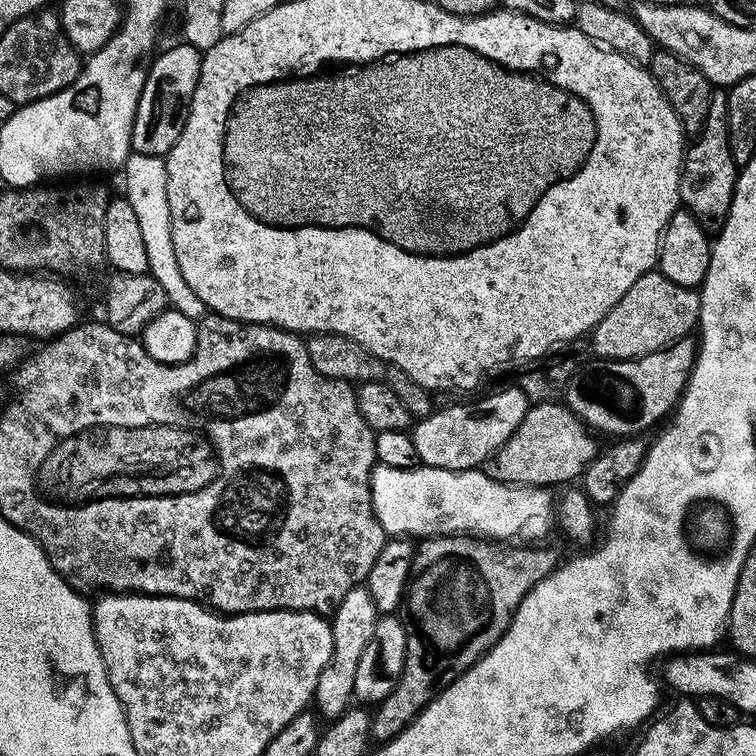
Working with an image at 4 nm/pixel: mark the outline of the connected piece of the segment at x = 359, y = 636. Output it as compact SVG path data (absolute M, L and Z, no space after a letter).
M364 586L350 590L350 594L346 594L335 612L331 613L332 653L330 662L322 670L316 682L314 697L315 711L321 717L324 715L325 721L331 722L343 712L348 711L350 701L353 699L352 687L354 686L354 674L358 670L358 658L362 654L362 646L366 646L366 642L370 642L370 634L374 634L377 619L378 613L374 606L374 600L370 598L368 589Z

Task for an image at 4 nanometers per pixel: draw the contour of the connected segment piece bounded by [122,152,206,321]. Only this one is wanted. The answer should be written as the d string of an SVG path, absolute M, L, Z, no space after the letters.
M132 152L124 161L122 169L124 175L124 188L126 199L130 206L134 206L134 214L142 229L142 239L146 245L146 258L148 259L148 272L166 290L169 305L186 314L186 318L199 321L205 315L206 309L203 302L190 290L186 278L182 278L182 270L178 270L178 258L174 254L174 238L170 226L170 202L166 198L166 166L159 156L138 154Z

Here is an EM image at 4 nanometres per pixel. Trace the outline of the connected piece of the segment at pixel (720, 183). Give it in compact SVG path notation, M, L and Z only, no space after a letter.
M713 87L704 129L693 140L696 141L687 145L684 167L680 170L680 203L683 211L694 214L705 232L715 234L730 214L738 175L738 166L728 145L728 89Z

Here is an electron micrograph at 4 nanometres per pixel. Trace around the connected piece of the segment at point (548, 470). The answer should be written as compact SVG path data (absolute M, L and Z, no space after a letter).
M536 402L529 407L528 413L522 418L522 422L518 422L514 434L510 434L510 438L506 438L506 442L502 442L500 449L492 453L487 461L486 471L488 475L496 480L501 480L503 484L530 488L548 488L553 486L552 484L564 486L575 481L572 480L575 476L576 479L583 477L588 468L588 463L598 455L595 439L597 440L597 437L569 410L567 404L563 402Z

